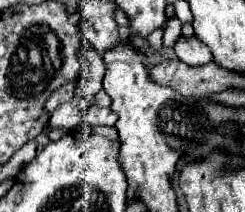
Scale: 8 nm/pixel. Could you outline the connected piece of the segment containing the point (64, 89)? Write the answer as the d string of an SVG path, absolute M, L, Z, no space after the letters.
M70 81L70 83L58 87L58 89L48 97L48 101L46 101L46 113L52 115L52 111L54 111L58 105L70 101L70 99L74 97L74 91L76 91L76 81Z

